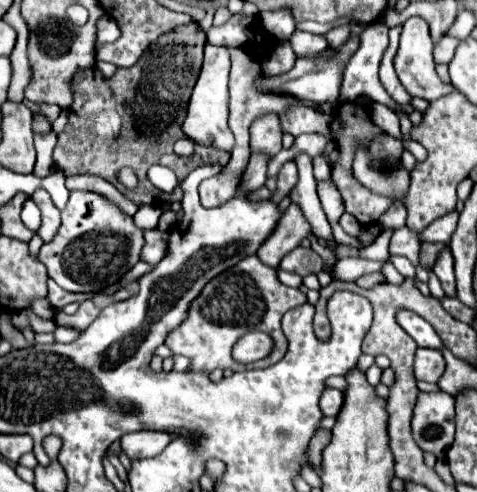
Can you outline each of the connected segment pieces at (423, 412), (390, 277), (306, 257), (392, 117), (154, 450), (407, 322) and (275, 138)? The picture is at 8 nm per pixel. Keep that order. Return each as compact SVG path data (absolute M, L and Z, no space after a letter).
M419 392L413 418L412 436L423 452L443 456L455 438L455 400L445 392Z
M387 261L383 266L381 273L384 275L387 282L393 284L401 284L404 277L396 270L393 264L390 261Z
M297 246L295 250L291 250L291 254L287 254L281 260L279 266L283 270L295 272L299 276L307 276L307 274L319 274L319 270L323 266L323 260L321 260L321 256L313 248Z
M373 104L373 106L371 106L371 118L373 118L373 122L375 122L381 130L385 130L387 134L399 136L399 140L405 140L405 138L399 134L399 130L397 130L397 126L399 126L399 116L397 116L393 110L389 110L387 106Z
M141 430L141 432L125 434L121 438L121 450L131 460L143 460L143 458L155 458L155 456L159 456L169 442L171 442L171 436L167 432Z
M405 310L405 312L399 312L399 314L397 314L397 320L399 320L399 324L403 326L403 330L405 330L419 346L423 346L423 348L437 348L437 350L443 348L443 340L441 340L439 334L435 332L435 328L433 328L427 320L423 320L421 316Z
M267 114L251 124L251 152L263 152L267 158L273 158L281 148L277 114Z

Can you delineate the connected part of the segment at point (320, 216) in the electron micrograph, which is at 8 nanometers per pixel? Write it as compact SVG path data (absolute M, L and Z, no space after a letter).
M297 154L293 158L293 162L299 168L299 182L297 186L291 190L289 198L293 204L297 204L303 212L303 216L307 218L313 234L317 238L327 240L327 248L335 254L335 238L333 238L333 230L331 224L321 208L319 196L317 196L317 182L313 178L313 158L307 154Z

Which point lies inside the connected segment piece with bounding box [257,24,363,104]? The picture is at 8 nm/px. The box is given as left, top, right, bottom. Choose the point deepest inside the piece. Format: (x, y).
(319, 80)

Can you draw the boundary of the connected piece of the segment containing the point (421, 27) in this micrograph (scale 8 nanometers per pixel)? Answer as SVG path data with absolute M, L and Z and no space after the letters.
M413 16L403 24L401 38L399 38L399 50L395 54L395 72L399 76L399 82L407 90L409 96L419 96L427 102L437 100L441 96L447 96L455 90L453 84L441 82L441 78L435 72L435 60L433 60L433 40L429 36L427 22L421 16Z

